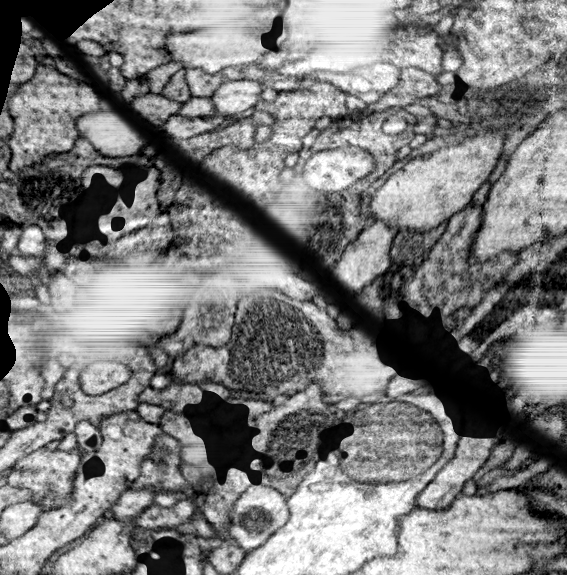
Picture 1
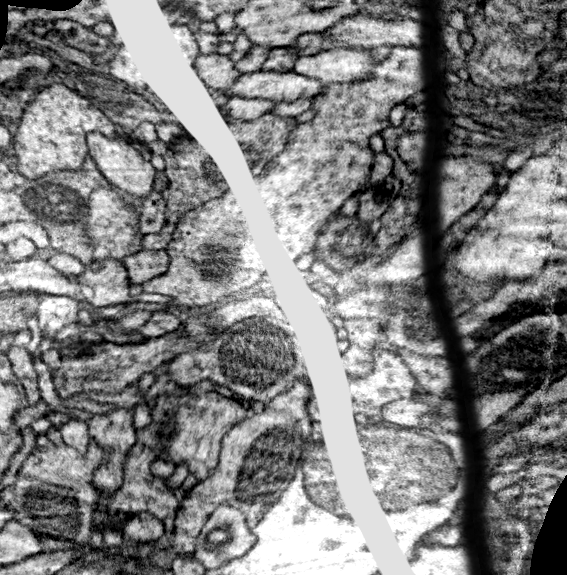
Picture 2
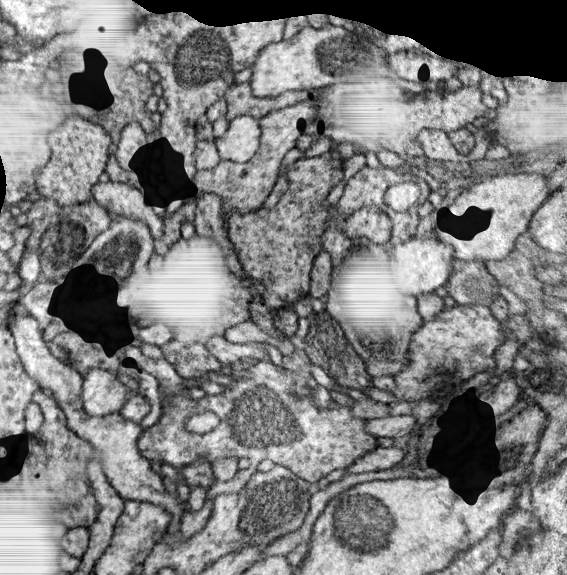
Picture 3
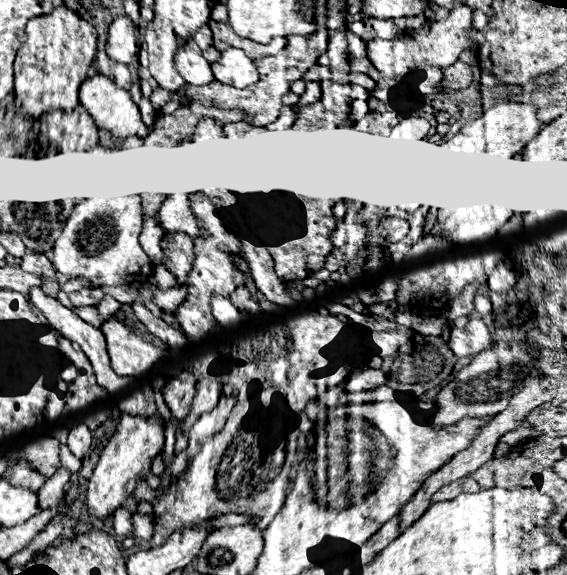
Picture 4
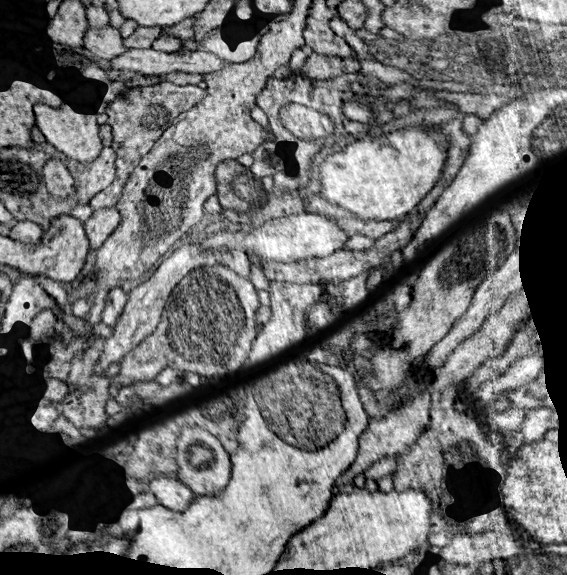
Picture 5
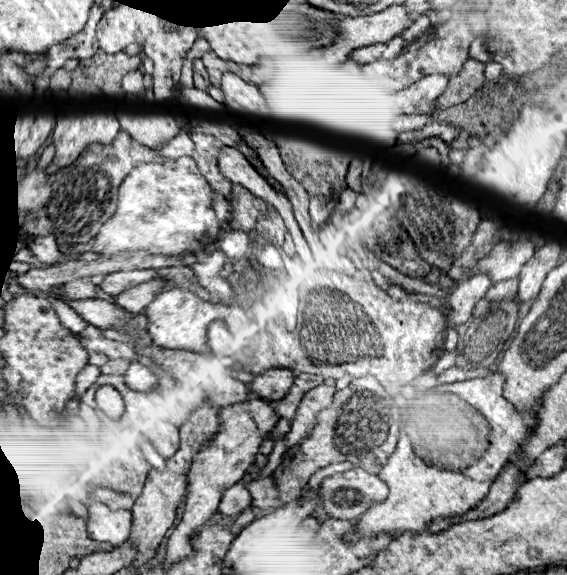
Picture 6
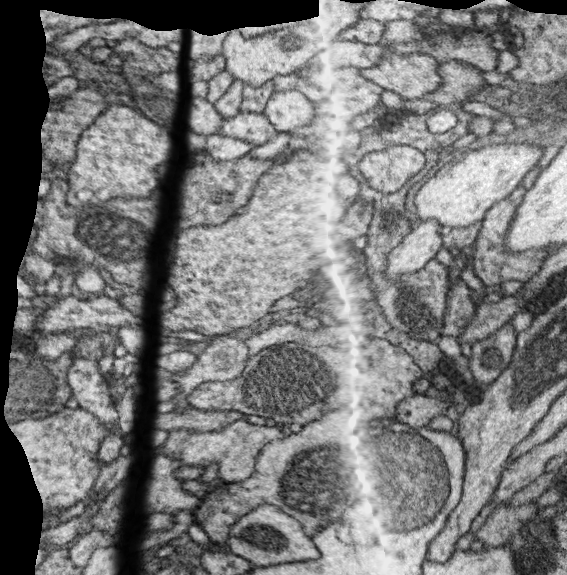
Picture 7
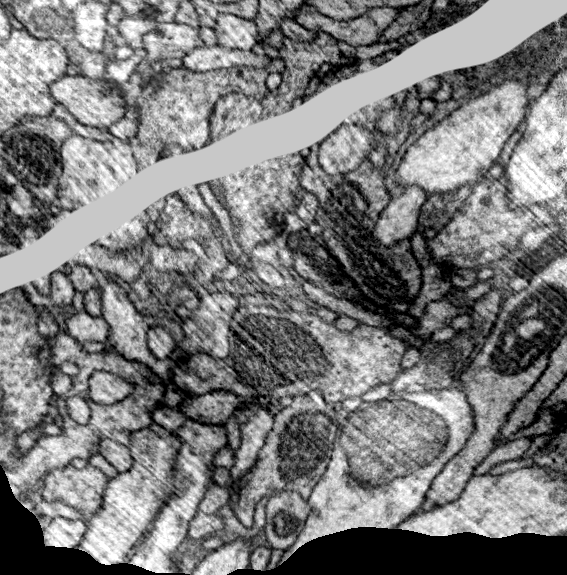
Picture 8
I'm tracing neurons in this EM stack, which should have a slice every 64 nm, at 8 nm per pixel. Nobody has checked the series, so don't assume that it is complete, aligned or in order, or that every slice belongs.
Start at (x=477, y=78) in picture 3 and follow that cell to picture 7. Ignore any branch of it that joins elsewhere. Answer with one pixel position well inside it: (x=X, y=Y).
(x=399, y=7)

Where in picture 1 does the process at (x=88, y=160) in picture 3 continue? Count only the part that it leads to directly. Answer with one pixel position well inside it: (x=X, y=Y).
(x=44, y=111)

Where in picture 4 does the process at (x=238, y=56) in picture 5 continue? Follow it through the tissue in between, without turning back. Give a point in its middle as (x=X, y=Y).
(x=238, y=70)

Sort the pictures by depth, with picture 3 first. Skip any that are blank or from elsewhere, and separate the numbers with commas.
3, 4, 6, 8, 1, 7, 2, 5

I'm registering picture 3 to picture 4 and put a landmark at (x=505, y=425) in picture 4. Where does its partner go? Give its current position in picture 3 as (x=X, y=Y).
(x=517, y=509)

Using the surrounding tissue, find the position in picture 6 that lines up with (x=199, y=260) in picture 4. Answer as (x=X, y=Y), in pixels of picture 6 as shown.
(x=258, y=215)

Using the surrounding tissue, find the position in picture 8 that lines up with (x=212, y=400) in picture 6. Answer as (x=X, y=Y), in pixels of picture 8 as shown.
(x=156, y=427)

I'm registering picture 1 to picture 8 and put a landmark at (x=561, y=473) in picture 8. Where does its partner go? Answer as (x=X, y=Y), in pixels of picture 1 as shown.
(x=550, y=495)

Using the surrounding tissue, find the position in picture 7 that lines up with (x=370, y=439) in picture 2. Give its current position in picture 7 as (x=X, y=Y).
(x=387, y=449)

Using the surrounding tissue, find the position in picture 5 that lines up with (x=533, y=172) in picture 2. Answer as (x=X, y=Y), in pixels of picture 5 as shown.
(x=495, y=123)

